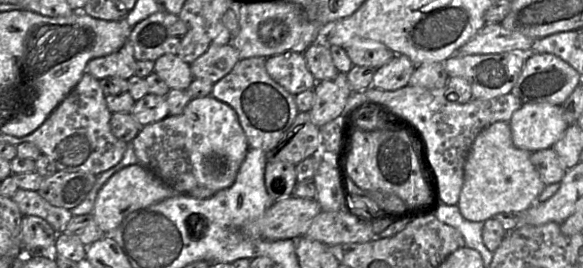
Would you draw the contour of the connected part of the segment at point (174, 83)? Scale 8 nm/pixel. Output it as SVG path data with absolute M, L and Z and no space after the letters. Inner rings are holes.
M177 54L160 56L155 61L154 72L170 89L187 90L194 79L190 64L183 61Z

